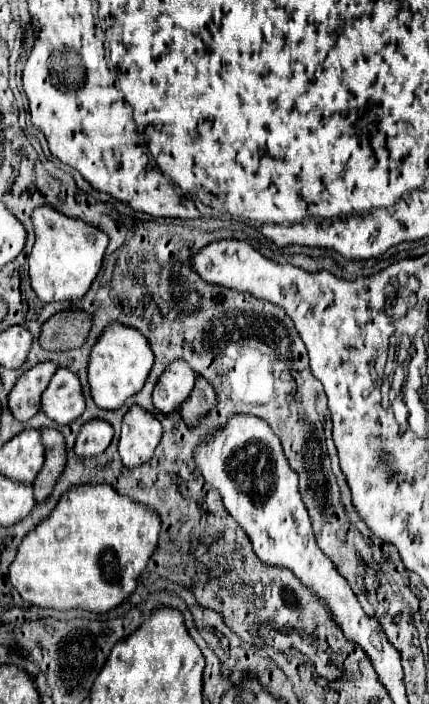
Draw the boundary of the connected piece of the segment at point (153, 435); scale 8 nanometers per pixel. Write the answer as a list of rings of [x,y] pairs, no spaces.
[[[133,405],[123,417],[123,431],[119,439],[119,455],[127,469],[135,469],[147,463],[155,447],[163,437],[163,425],[159,419],[145,411],[143,407]]]

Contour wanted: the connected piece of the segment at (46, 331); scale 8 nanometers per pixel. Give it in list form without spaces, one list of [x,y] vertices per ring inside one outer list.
[[[81,309],[59,311],[43,323],[41,347],[49,351],[77,349],[87,341],[91,325],[91,315]]]

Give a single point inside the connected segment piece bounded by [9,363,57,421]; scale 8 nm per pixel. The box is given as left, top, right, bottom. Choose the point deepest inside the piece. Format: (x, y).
(25, 400)

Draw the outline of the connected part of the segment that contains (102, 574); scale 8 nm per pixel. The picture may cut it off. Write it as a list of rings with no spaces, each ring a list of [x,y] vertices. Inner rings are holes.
[[[81,485],[81,487],[73,487],[73,491],[67,491],[59,499],[59,503],[53,509],[53,513],[41,525],[37,525],[35,531],[31,531],[23,539],[23,543],[17,549],[17,557],[9,567],[9,579],[11,579],[13,587],[19,591],[19,595],[27,603],[33,603],[37,607],[49,607],[49,609],[75,609],[75,607],[79,607],[79,609],[87,609],[87,611],[93,611],[93,613],[107,613],[107,611],[119,607],[135,591],[139,575],[145,571],[149,559],[153,557],[153,553],[157,549],[159,533],[161,533],[161,515],[157,511],[153,511],[151,507],[147,507],[147,505],[141,505],[141,503],[137,503],[137,501],[133,501],[129,497],[119,495],[111,485]]]

